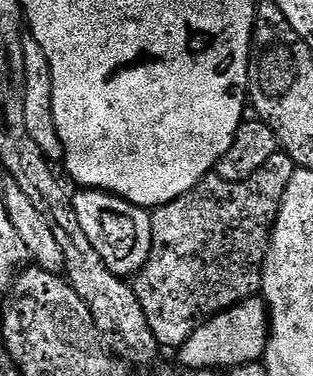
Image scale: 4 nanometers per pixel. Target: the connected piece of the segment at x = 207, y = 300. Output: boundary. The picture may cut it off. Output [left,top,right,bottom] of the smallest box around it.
[132,152,295,348]

